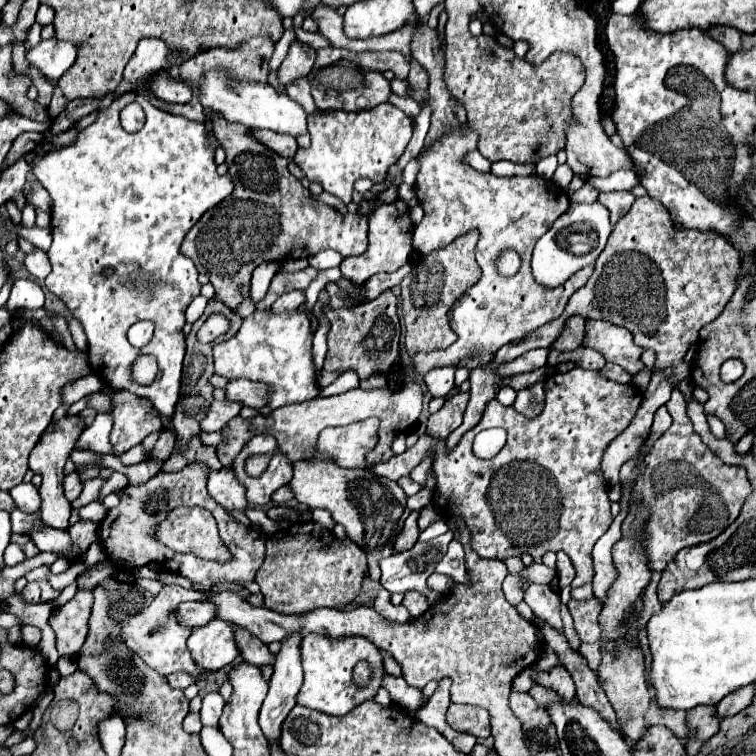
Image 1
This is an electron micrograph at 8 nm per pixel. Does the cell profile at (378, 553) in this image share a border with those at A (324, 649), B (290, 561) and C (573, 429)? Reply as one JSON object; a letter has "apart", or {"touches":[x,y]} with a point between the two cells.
{"A":"apart","B":{"touches":[359,549]},"C":{"touches":[352,468]}}

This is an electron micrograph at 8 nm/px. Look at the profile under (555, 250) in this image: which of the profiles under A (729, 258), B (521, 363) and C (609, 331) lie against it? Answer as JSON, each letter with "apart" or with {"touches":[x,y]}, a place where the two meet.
{"A":{"touches":[605,245]},"B":"apart","C":"apart"}

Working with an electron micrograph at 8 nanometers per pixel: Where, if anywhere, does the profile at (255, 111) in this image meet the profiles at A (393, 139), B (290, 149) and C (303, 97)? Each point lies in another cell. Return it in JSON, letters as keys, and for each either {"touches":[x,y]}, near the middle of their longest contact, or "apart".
{"A":{"touches":[308,124]},"B":{"touches":[274,132]},"C":{"touches":[297,103]}}

